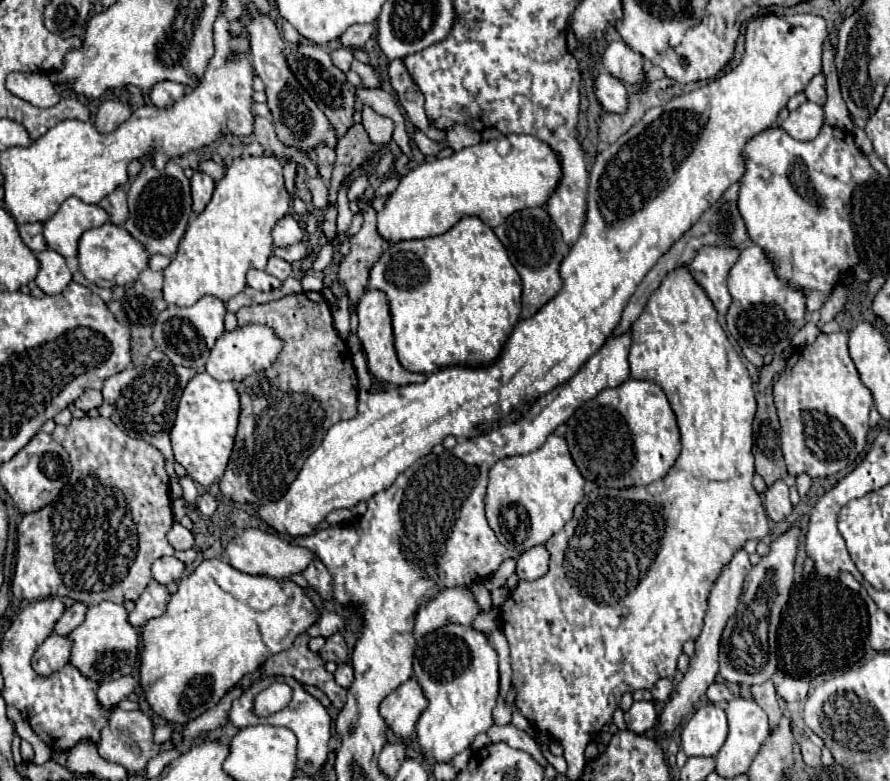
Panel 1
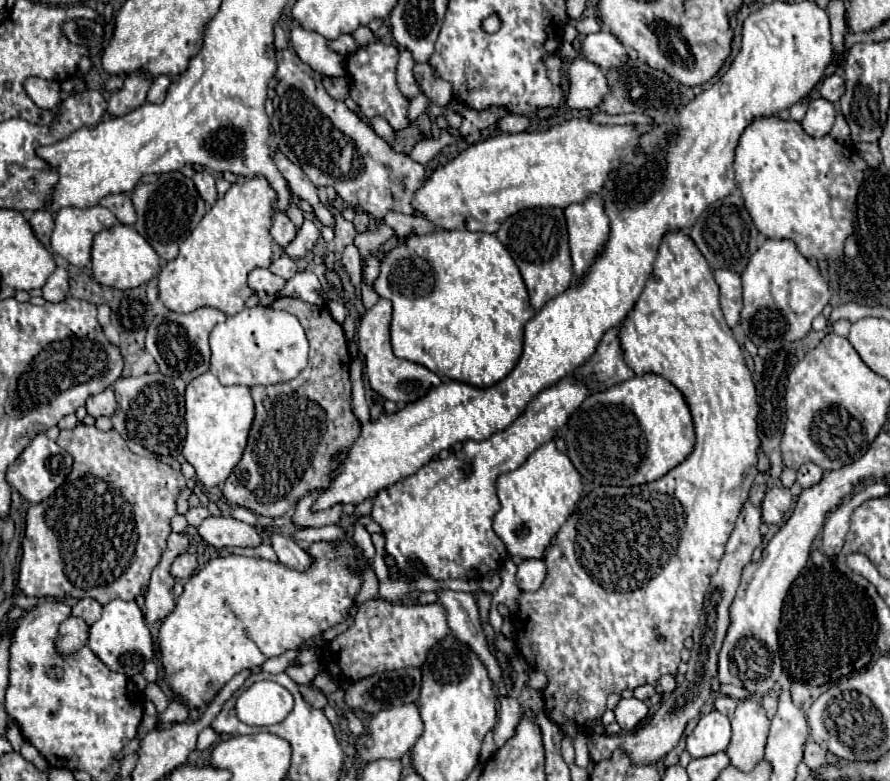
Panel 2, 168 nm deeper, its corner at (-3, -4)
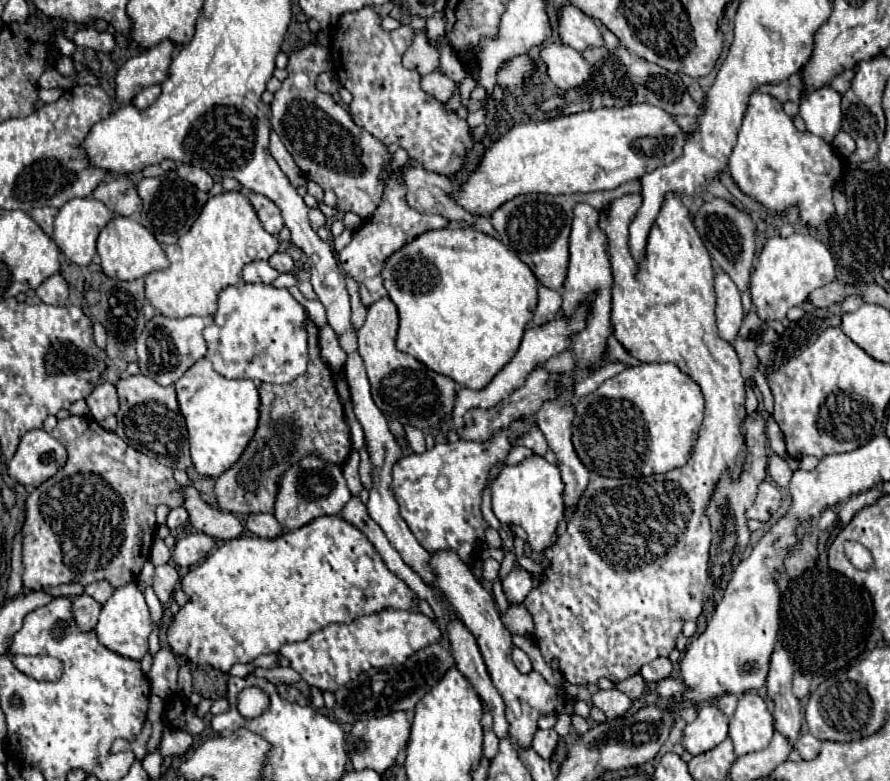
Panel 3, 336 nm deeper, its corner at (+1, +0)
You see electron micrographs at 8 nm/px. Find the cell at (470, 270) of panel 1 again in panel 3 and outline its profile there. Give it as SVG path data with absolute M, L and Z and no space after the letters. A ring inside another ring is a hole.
M444 227L418 235L386 259L382 279L400 317L396 349L468 389L484 389L516 355L538 303L538 283L532 271L496 237L472 227Z

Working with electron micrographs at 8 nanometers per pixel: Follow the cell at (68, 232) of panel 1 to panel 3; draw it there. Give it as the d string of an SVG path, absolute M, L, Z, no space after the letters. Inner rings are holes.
M86 197L86 199L70 199L68 203L64 203L54 219L54 243L60 247L60 251L76 265L84 267L90 265L96 257L96 237L100 233L100 229L114 217L114 213L100 201L96 201L94 197Z

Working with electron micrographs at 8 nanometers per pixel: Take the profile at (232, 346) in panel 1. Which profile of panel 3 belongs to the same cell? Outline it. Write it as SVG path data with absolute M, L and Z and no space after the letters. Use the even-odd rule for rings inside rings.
M240 283L240 287L226 287L218 297L218 311L214 315L214 323L206 327L204 339L208 343L206 357L212 361L214 371L218 371L226 379L252 379L252 365L254 359L260 357L262 369L256 371L256 381L260 383L290 383L298 375L306 371L308 351L306 351L306 319L304 319L304 307L288 293L288 289L276 289L272 285L264 283Z

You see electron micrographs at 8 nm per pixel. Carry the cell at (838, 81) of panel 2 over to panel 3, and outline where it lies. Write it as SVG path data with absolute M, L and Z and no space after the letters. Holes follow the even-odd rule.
M846 69L842 73L838 73L832 81L830 81L830 87L834 87L834 91L838 91L840 95L846 93L850 89L850 81L854 77L854 69Z

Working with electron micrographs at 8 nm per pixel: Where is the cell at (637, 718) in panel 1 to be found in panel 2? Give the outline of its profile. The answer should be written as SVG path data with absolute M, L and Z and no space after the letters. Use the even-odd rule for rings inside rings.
M636 697L620 699L614 709L614 715L616 715L616 721L622 727L622 731L634 731L646 719L648 707Z

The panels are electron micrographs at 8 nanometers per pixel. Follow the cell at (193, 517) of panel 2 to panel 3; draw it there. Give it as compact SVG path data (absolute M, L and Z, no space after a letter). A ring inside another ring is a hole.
M176 507L176 509L172 509L170 515L168 515L168 521L166 521L166 525L168 525L172 531L180 529L180 527L186 525L186 523L188 523L188 511L186 511L184 507Z

